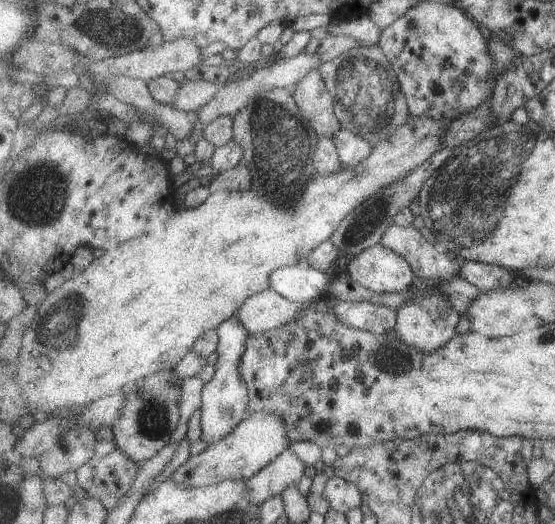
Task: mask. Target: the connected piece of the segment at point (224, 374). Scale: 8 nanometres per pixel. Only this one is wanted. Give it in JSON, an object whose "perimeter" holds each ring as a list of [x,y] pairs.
{"perimeter":[[[236,316],[225,320],[218,328],[219,347],[218,358],[215,364],[216,374],[206,383],[203,390],[202,417],[200,419],[201,437],[211,445],[225,439],[250,414],[247,406],[250,400],[247,385],[239,373],[239,364],[244,354],[245,342],[250,333],[244,328]]]}

